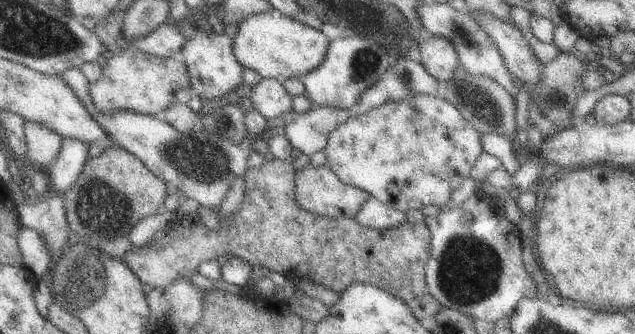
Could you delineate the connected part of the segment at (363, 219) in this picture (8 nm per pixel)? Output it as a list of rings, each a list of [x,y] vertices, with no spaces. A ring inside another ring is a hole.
[[[372,196],[362,205],[354,219],[362,226],[380,230],[391,229],[407,221],[405,212],[382,204]]]

